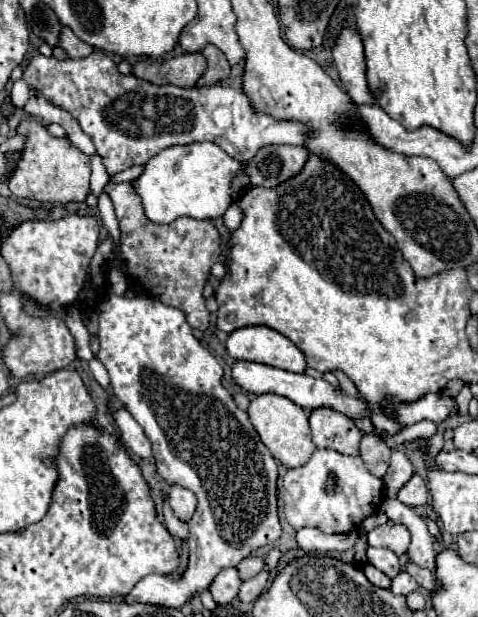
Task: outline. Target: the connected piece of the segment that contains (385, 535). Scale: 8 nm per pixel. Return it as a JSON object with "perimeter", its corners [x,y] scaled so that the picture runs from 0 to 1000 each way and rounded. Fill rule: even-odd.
{"perimeter":[[[810,844],[805,851],[785,854],[785,857],[768,867],[768,877],[772,877],[772,883],[780,883],[780,887],[810,887],[810,890],[818,890],[831,903],[839,903],[839,900],[856,890],[860,867],[856,867],[851,854],[843,854],[843,848]]]}

